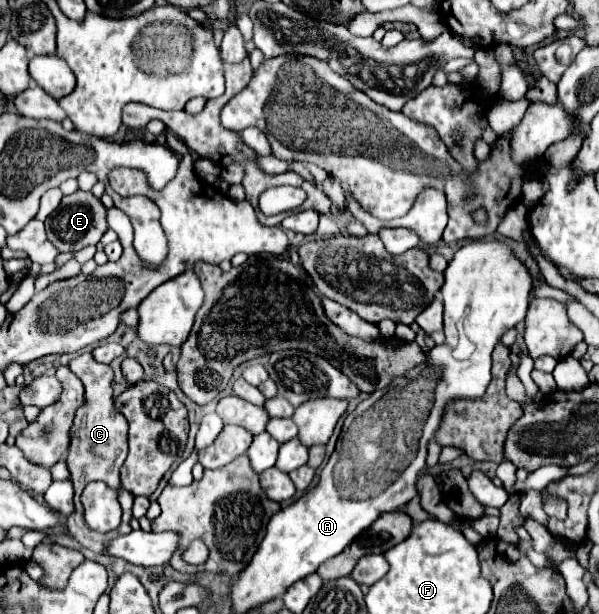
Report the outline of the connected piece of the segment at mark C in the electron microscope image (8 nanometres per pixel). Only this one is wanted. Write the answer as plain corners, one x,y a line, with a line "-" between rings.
90,352
80,354
78,358
70,360
70,370
82,380
84,384
84,404
78,408
74,416
74,424
70,428
70,450
68,450
68,470
74,484
74,512
68,518
68,530
70,534
84,546
84,548
100,548
102,540
108,540
108,536
118,536
124,532
130,532
130,518
132,518
132,502
134,496
130,492
120,492
120,506
122,506
122,524
116,528
116,534
98,534
92,530
84,520
84,510
80,504
80,494
88,482
106,482
110,488
120,488
118,472
128,456
128,422
126,418
116,410
114,406
114,370
110,364
96,362

